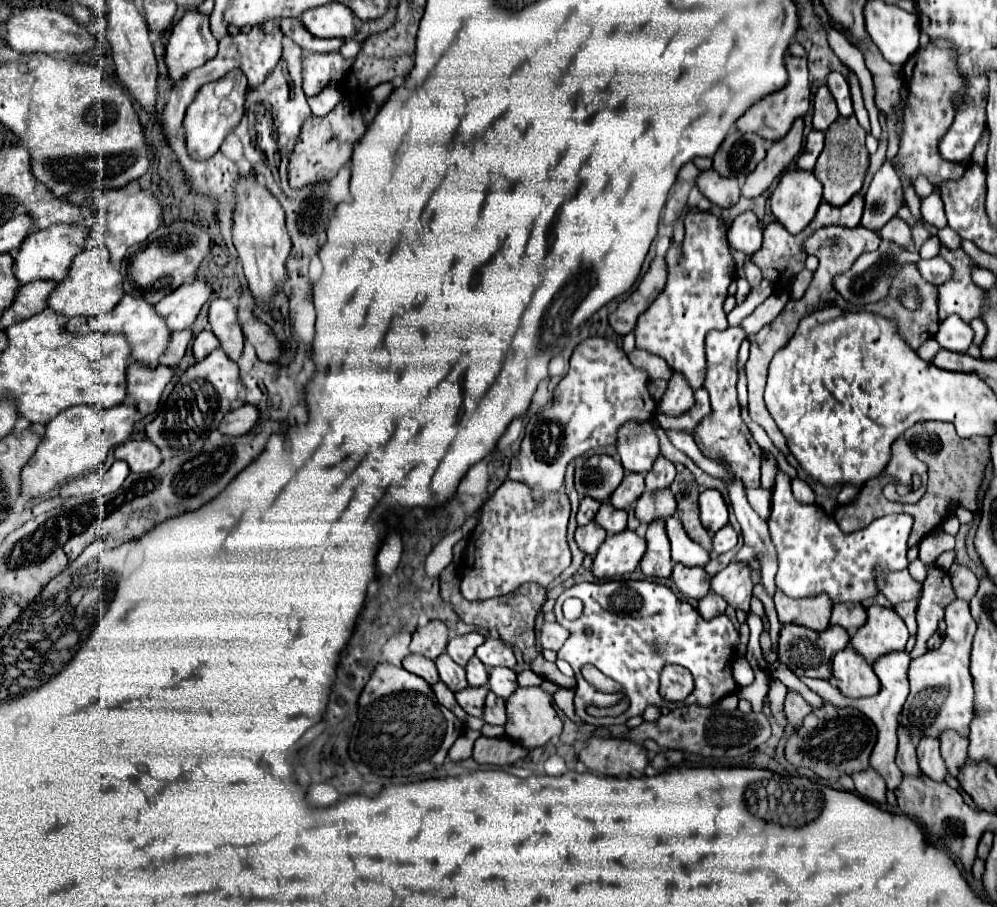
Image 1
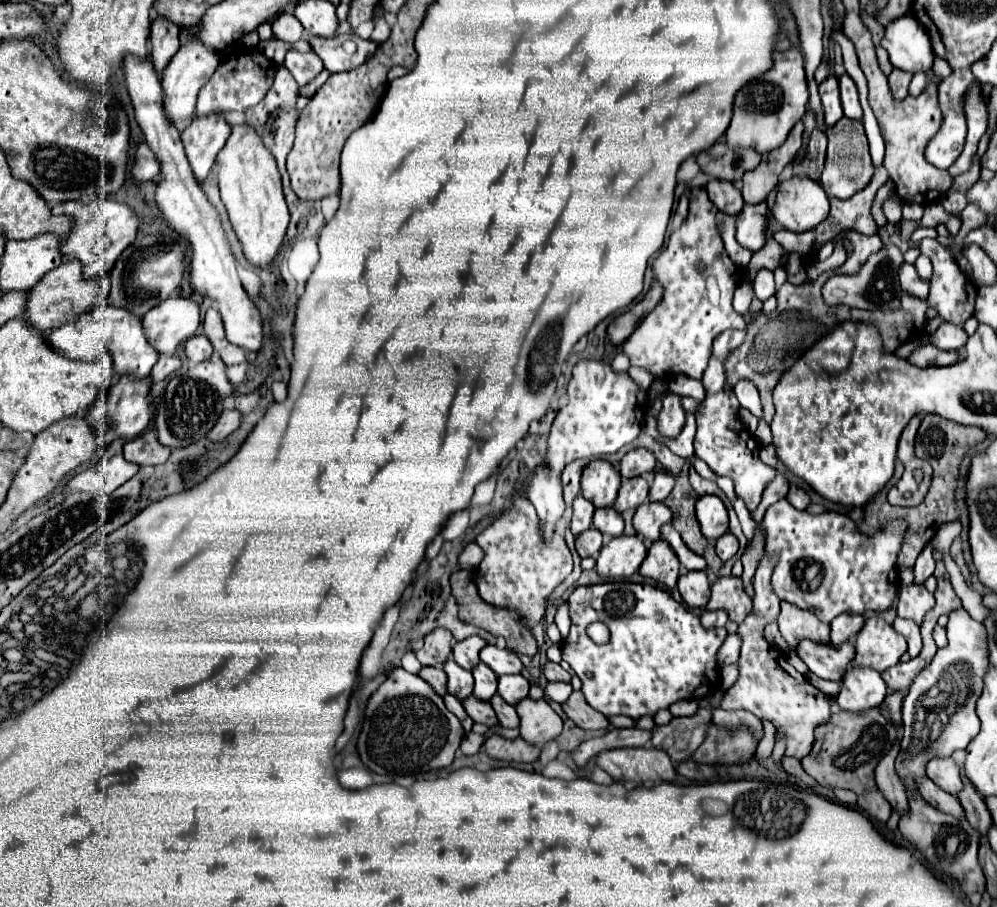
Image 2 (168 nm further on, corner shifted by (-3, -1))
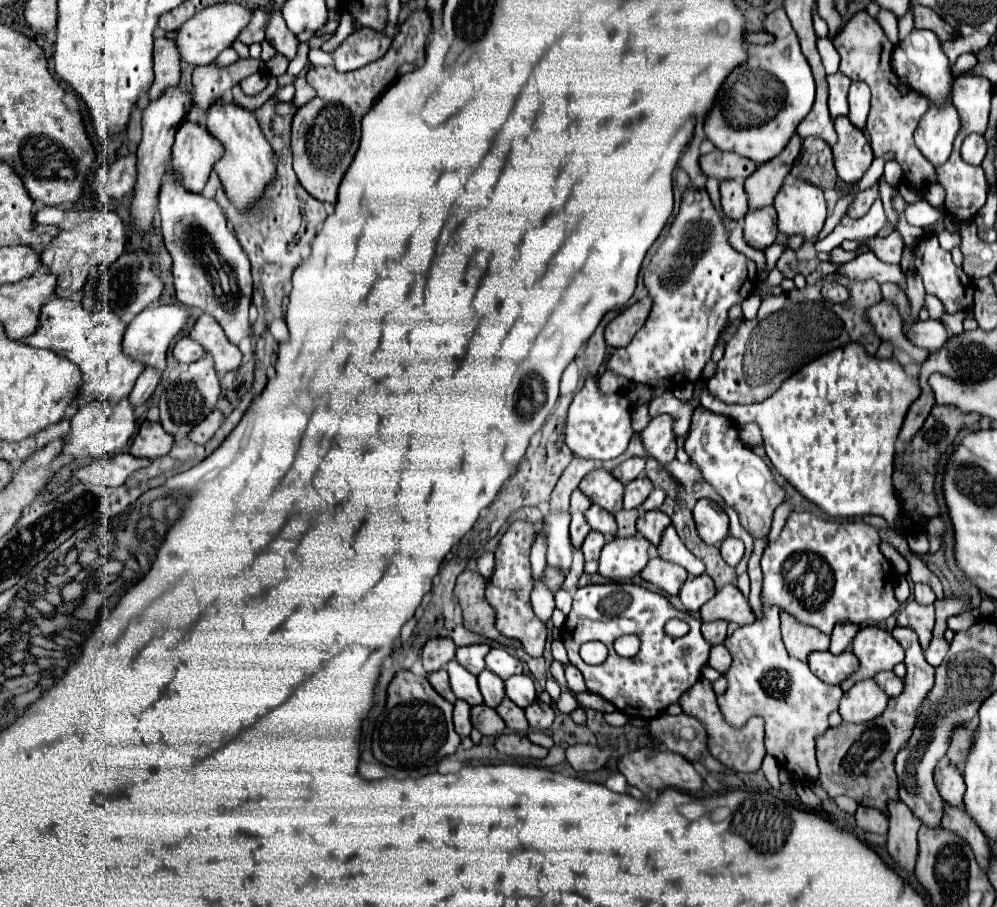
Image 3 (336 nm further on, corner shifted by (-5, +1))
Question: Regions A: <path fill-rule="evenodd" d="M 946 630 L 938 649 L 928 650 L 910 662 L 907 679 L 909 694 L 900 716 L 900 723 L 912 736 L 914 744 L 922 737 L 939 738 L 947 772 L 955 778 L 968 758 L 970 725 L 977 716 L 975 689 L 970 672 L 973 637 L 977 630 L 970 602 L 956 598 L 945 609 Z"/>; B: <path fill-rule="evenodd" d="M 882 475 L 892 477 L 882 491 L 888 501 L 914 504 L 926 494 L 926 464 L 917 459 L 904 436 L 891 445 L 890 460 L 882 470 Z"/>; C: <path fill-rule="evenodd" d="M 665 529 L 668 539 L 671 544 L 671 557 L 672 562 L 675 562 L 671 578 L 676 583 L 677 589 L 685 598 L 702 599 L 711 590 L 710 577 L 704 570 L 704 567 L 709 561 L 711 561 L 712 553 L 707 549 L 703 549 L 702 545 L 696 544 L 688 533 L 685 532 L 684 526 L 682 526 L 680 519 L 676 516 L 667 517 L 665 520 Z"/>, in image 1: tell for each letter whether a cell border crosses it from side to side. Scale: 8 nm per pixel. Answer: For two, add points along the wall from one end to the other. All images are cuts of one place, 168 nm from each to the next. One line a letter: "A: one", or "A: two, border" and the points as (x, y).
A: two, border (939, 737), (938, 735), (948, 727), (956, 730), (966, 738)
B: one
C: two, border (675, 564), (682, 563), (688, 566), (698, 565), (703, 567)

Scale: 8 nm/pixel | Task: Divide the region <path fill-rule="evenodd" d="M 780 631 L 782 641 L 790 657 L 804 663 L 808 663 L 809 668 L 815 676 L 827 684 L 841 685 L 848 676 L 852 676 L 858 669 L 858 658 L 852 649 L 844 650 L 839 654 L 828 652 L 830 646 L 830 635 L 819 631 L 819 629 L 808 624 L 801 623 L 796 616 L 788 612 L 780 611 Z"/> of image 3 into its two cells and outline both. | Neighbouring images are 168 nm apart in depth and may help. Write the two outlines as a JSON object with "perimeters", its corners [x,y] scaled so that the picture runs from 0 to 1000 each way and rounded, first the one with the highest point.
{"perimeters":[[[[782,674],[782,696],[791,723],[806,731],[814,718],[830,718],[832,712],[832,700],[803,687],[787,674]]],[[[854,714],[842,721],[835,721],[830,718],[814,718],[809,722],[808,731],[822,750],[837,755],[844,755],[861,738],[861,725]]]]}

